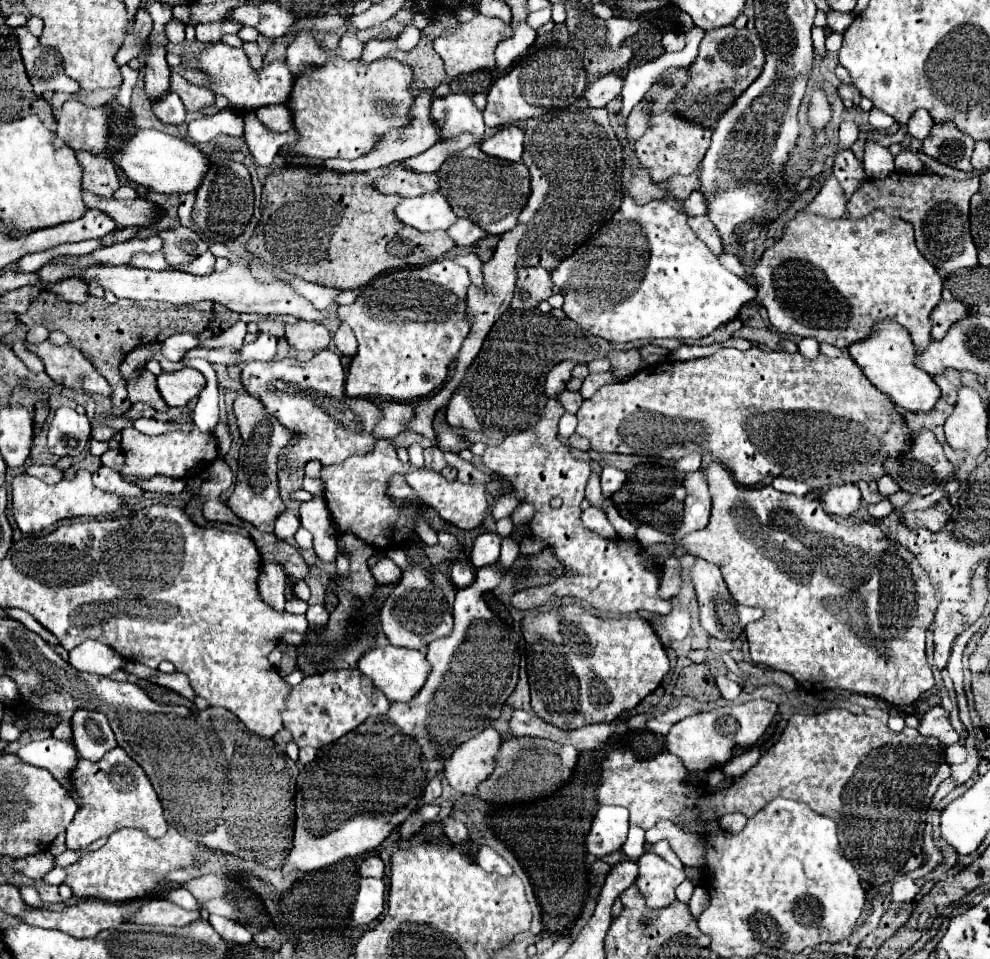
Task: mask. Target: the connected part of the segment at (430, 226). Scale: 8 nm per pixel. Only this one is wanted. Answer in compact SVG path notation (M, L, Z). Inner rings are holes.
M440 192L424 194L418 198L404 198L396 208L396 216L406 226L418 228L420 232L448 230L458 220Z

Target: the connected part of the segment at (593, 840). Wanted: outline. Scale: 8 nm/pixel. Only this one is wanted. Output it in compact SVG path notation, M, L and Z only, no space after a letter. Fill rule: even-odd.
M600 806L590 834L586 838L586 848L592 856L602 858L622 848L628 836L628 810L622 806Z

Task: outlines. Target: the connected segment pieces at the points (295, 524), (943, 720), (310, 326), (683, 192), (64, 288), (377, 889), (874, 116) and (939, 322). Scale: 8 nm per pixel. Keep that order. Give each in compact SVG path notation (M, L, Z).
M286 508L286 510L276 518L276 530L274 530L274 534L276 534L278 538L282 538L282 540L288 540L288 538L292 538L292 536L296 534L298 528L300 528L298 516Z
M936 706L928 714L924 714L920 718L918 730L924 736L936 736L940 740L940 744L944 744L944 746L958 742L958 734L950 724L950 714L942 706Z
M296 322L284 326L284 338L294 350L320 352L330 344L330 332L316 322Z
M698 170L692 176L674 176L672 180L668 180L668 194L680 202L684 202L694 188L700 188L700 180L698 180Z
M80 278L60 280L60 284L48 284L44 290L50 290L50 292L62 296L68 302L86 302L90 296L88 286L84 282L80 282Z
M360 878L356 902L352 908L352 920L360 926L376 920L384 912L384 892L386 892L384 880Z
M872 108L869 114L869 123L875 130L888 129L892 126L896 120L892 116L878 110L877 108Z
M940 302L934 310L932 310L932 340L942 340L942 336L950 330L950 326L956 320L962 320L968 316L968 308L962 302Z

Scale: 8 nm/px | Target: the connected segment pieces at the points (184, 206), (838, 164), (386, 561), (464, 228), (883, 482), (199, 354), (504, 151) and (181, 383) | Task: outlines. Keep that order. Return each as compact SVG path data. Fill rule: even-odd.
M188 194L188 196L180 196L182 204L178 208L178 216L180 216L180 222L192 230L196 230L200 234L200 230L190 222L190 212L192 212L192 206L194 206L194 194Z
M844 150L844 152L838 152L836 154L832 172L834 172L836 180L842 186L846 200L850 200L850 196L867 180L862 164L854 156L852 150Z
M378 550L376 556L378 556L378 560L376 560L376 564L372 566L372 574L374 574L376 582L378 582L378 584L398 582L400 576L402 576L402 570L396 568L396 564L386 556L384 550Z
M460 218L450 230L448 236L454 240L456 246L472 246L476 240L484 238L486 232L482 228L476 228L476 224L472 224L470 220Z
M882 476L878 480L878 490L880 490L882 496L890 496L890 494L896 494L900 490L900 486L890 476Z
M194 348L194 350L186 352L182 360L188 360L188 358L202 358L202 360L208 360L212 364L224 364L224 366L240 364L240 352L234 348L216 348L216 350Z
M506 126L498 130L494 136L486 138L480 144L480 150L502 160L518 162L522 156L522 142L524 142L524 132L518 126Z
M182 368L178 372L162 372L158 376L158 390L168 406L186 406L206 386L202 372L194 368Z

